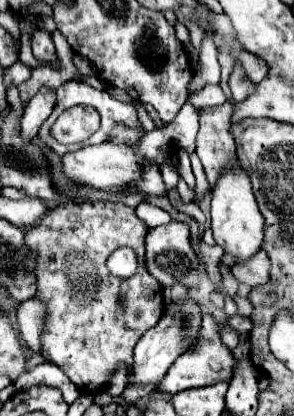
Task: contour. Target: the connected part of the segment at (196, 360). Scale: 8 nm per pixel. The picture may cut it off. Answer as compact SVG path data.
M204 316L200 338L196 340L194 346L190 346L190 350L186 354L182 354L170 366L170 370L162 378L160 390L170 392L170 394L178 394L178 392L190 390L190 388L204 388L204 386L218 384L218 382L230 382L232 372L234 372L234 358L232 358L230 350L220 340L220 334L216 330L216 320L212 316Z

